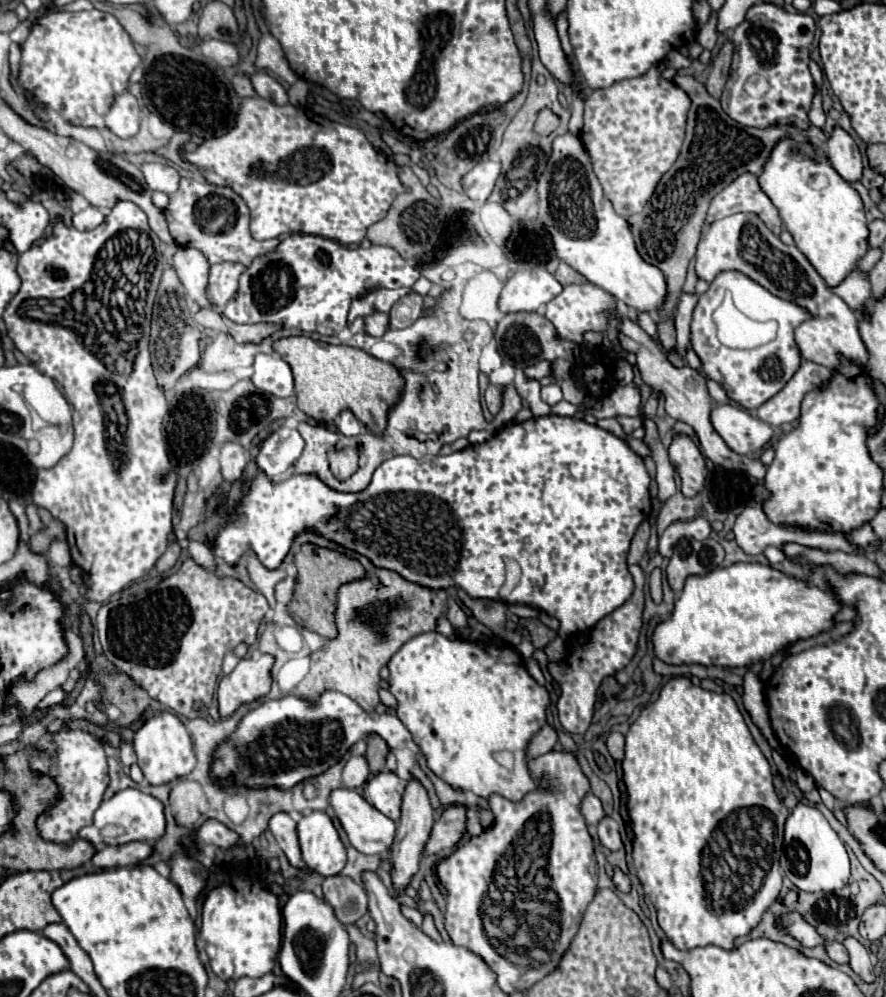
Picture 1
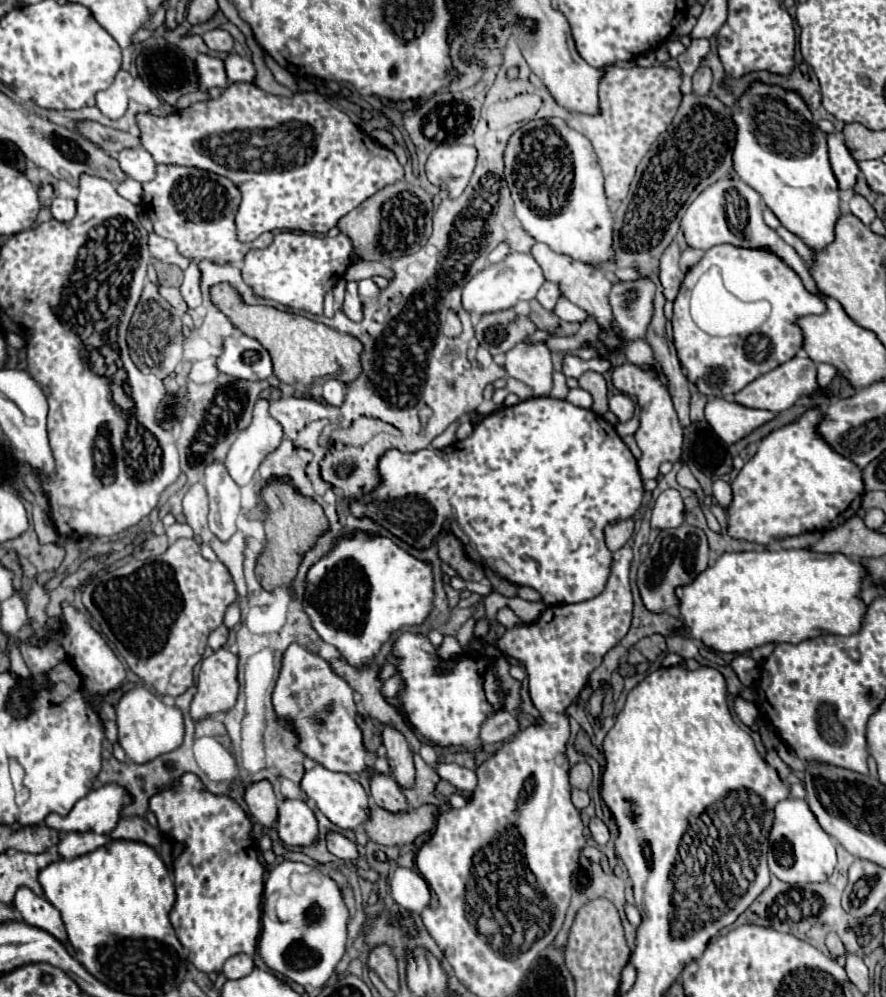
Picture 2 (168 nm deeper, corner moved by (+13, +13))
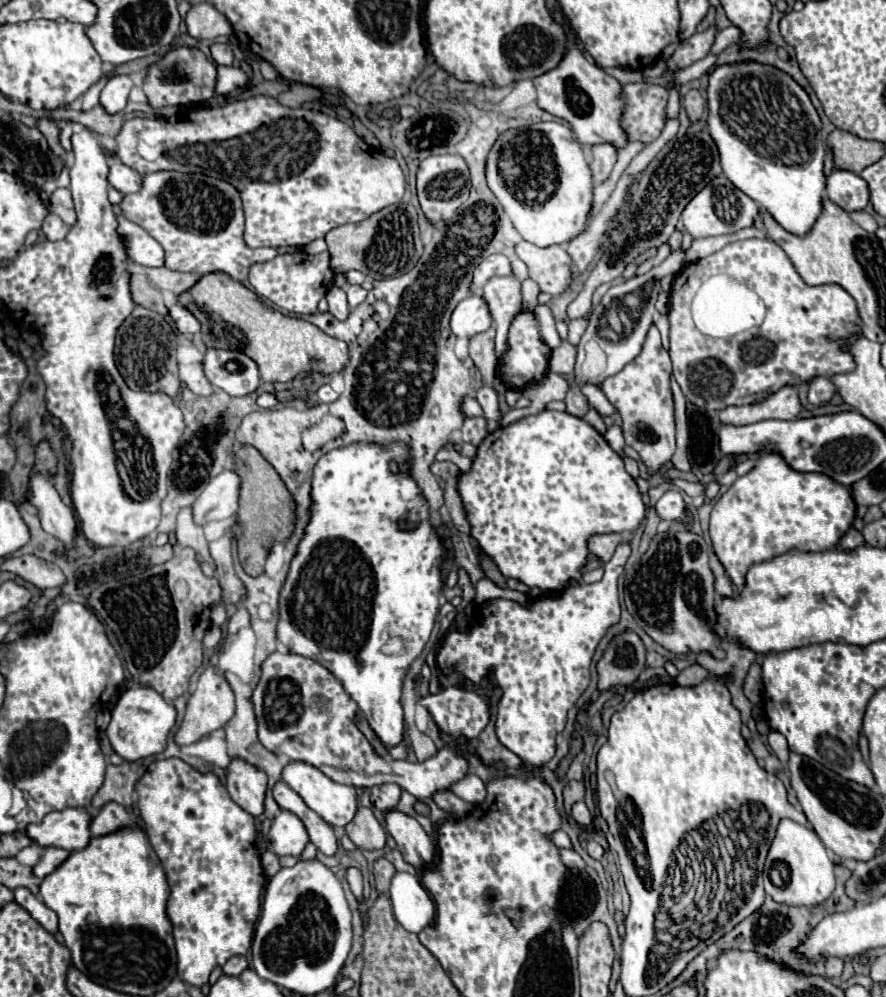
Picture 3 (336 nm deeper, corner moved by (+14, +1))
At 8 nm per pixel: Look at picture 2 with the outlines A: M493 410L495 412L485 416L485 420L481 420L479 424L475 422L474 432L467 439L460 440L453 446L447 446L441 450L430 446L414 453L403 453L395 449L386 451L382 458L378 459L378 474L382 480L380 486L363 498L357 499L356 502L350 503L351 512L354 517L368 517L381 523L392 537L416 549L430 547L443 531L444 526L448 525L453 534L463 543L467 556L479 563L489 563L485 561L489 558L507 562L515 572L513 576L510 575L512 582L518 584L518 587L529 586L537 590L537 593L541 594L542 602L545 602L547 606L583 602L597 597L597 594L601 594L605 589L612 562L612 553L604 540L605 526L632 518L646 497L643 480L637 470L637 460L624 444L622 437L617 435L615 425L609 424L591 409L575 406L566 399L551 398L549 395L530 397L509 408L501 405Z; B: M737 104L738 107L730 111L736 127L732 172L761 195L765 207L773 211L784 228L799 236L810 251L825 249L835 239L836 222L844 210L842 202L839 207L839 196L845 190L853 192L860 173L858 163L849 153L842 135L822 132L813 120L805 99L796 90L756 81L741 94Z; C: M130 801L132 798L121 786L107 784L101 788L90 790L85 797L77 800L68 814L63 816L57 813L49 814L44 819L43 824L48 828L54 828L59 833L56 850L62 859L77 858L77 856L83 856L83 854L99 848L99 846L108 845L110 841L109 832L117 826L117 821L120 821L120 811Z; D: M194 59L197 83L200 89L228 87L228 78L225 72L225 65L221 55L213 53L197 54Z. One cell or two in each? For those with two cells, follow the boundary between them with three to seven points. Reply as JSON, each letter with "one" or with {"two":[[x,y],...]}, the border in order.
{"A":"one","B":{"two":[[826,135],[829,165],[836,179],[838,190],[841,193]]},"C":{"two":[[59,833],[63,831],[92,831],[107,835]]},"D":"one"}

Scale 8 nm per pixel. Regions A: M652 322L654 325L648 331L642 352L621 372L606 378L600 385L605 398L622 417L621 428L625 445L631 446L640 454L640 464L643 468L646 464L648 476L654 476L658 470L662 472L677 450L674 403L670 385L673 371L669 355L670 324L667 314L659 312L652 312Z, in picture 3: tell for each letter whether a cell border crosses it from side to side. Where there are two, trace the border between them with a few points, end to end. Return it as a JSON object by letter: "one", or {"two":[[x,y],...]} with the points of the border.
{"A":{"two":[[654,325],[660,333],[661,345],[668,351]]}}

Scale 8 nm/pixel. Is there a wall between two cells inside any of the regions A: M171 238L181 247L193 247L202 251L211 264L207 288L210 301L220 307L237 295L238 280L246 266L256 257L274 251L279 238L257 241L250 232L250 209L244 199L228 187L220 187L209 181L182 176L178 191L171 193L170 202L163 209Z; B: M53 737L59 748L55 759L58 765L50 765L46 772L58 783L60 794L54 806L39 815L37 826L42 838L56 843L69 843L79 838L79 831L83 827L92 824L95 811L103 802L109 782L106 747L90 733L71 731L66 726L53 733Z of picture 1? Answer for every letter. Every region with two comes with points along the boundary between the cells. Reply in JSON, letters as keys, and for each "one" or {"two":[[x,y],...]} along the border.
{"A":{"two":[[211,264],[223,261],[238,261],[245,266]]},"B":"one"}

